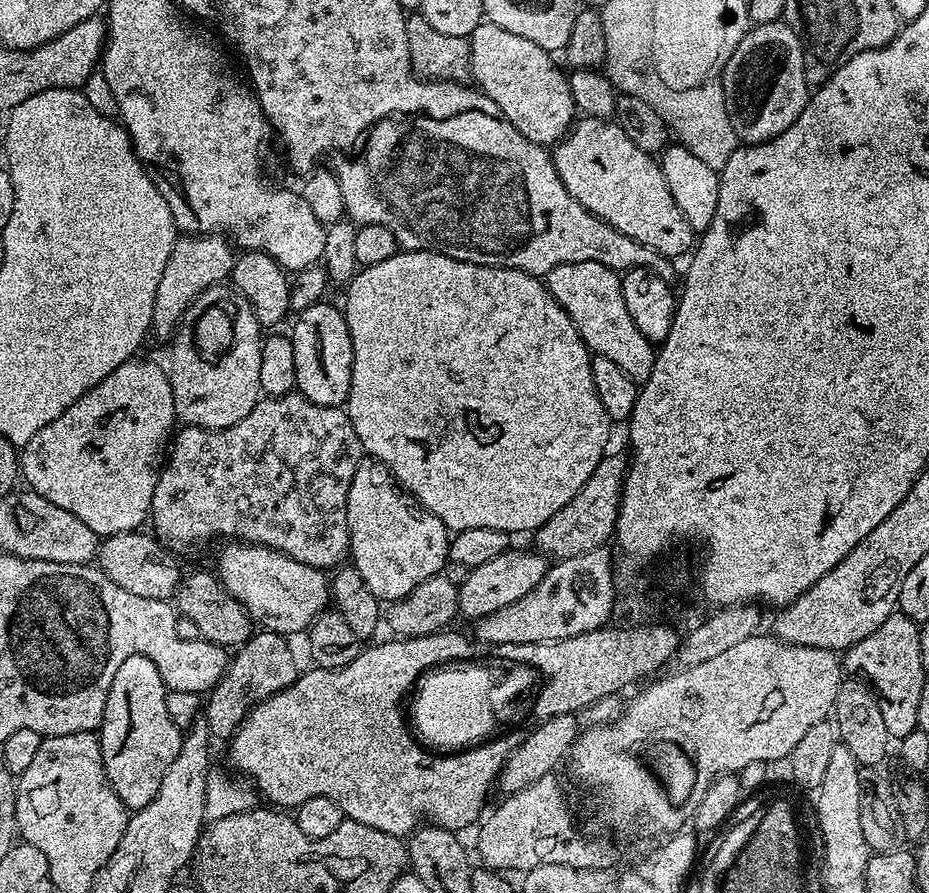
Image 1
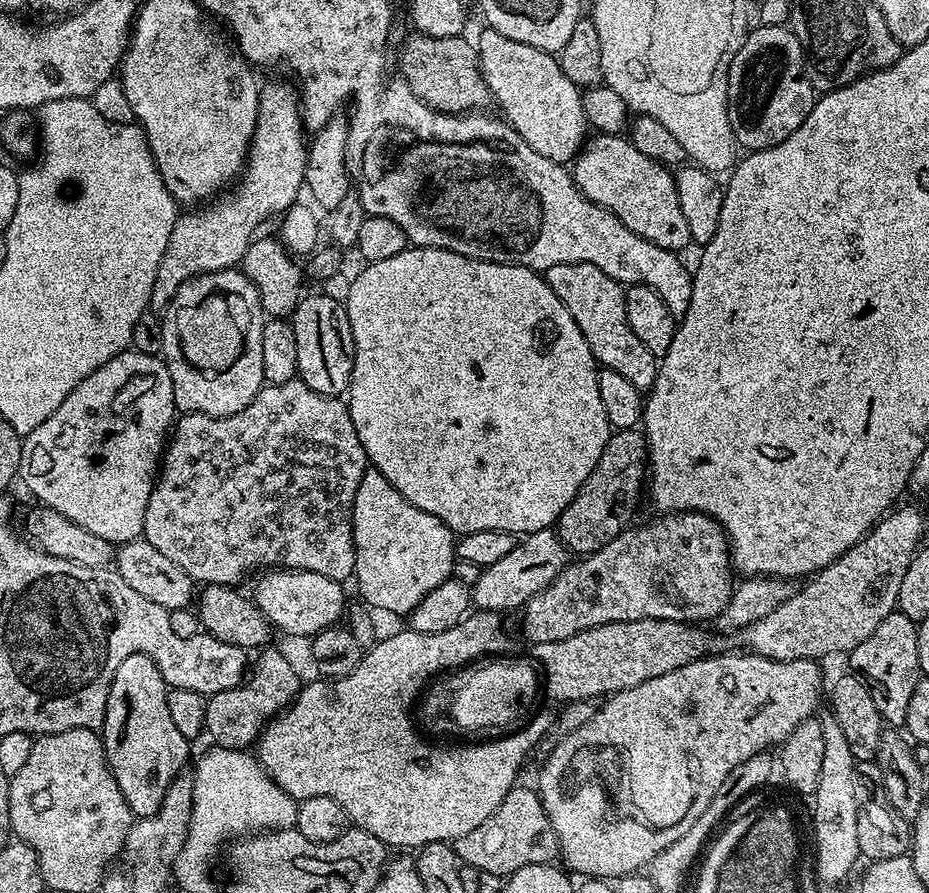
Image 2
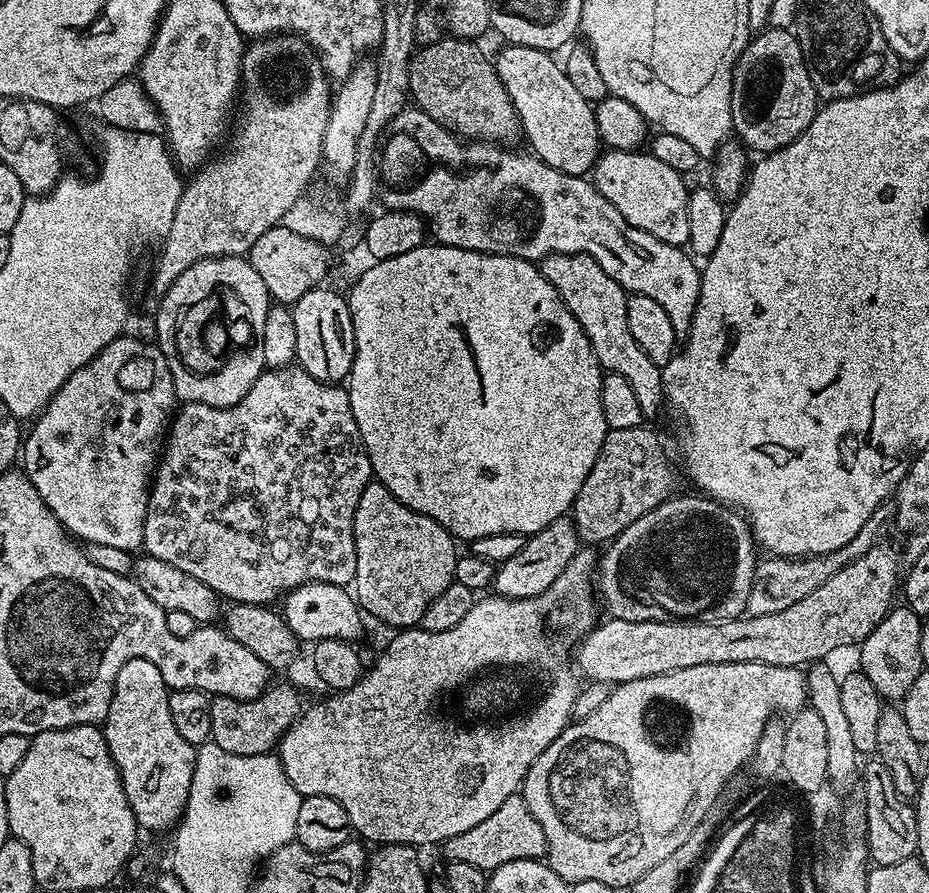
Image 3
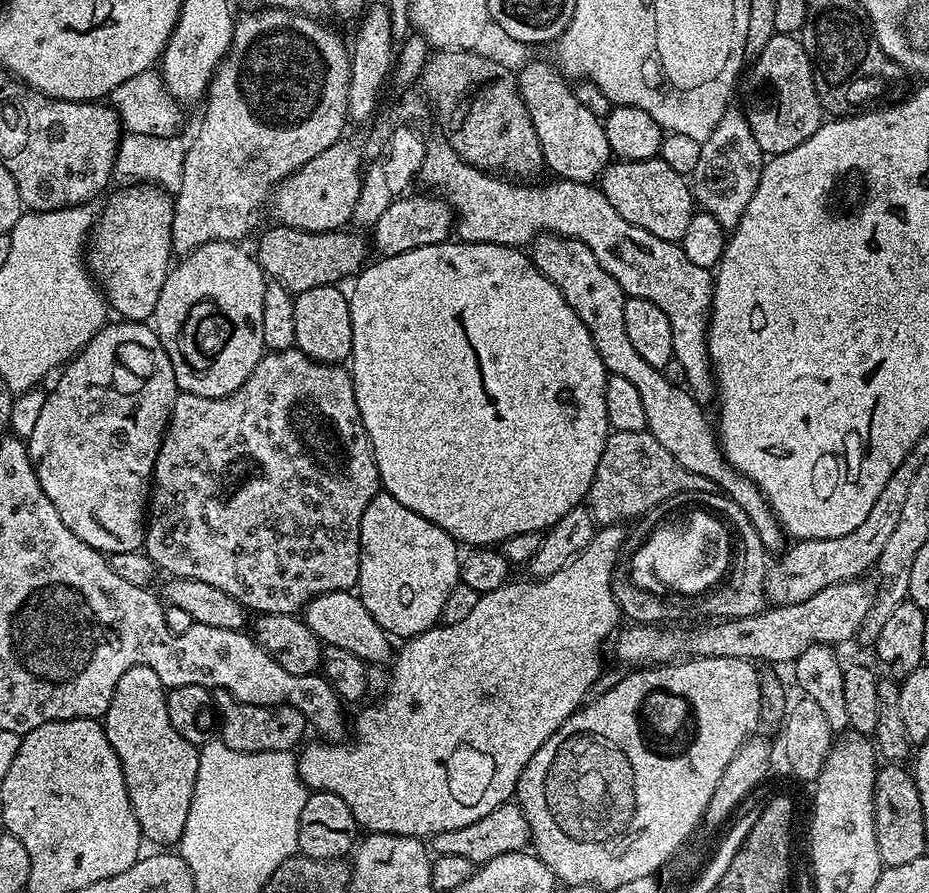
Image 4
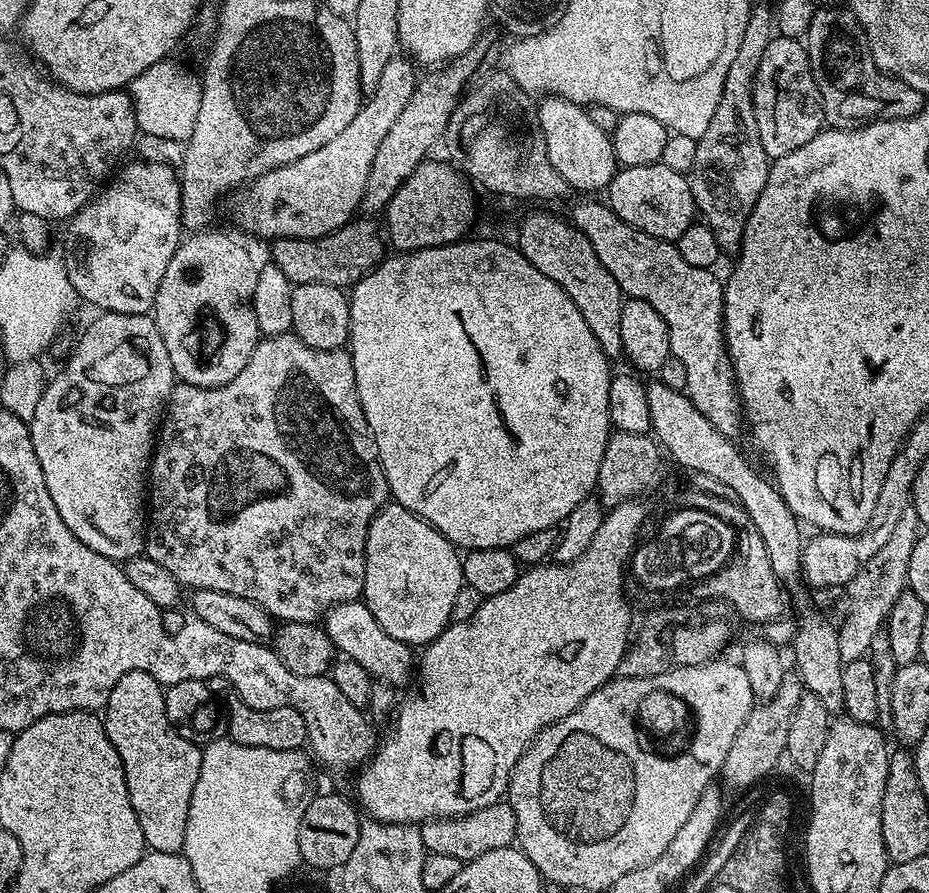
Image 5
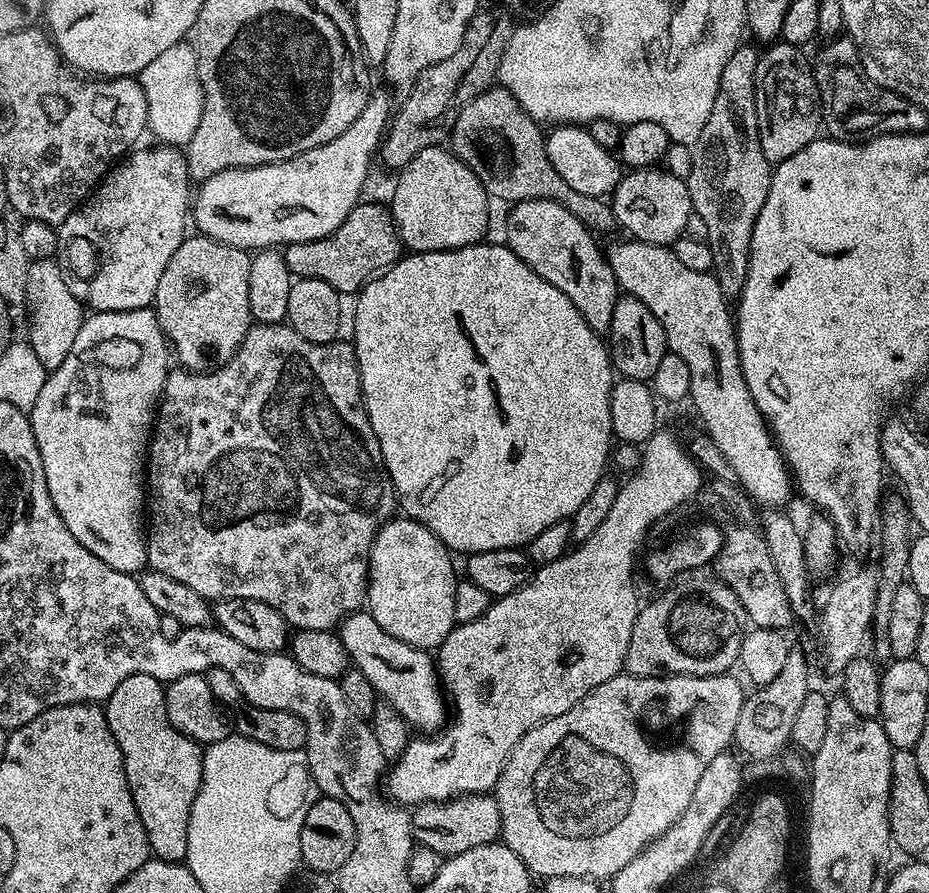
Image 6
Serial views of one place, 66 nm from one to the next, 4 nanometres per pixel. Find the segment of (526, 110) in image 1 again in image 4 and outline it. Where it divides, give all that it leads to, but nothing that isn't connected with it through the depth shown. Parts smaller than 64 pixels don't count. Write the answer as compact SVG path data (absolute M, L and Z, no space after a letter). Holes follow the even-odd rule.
M536 60L533 64L528 64L518 72L518 87L520 97L526 102L526 110L534 122L534 130L538 130L538 142L542 146L542 154L547 171L555 174L562 180L573 180L583 184L591 184L599 181L604 174L604 169L608 167L613 159L610 146L606 142L606 134L601 117L590 114L582 102L578 102L575 91L571 87L560 81L561 73L555 67L551 68L548 64Z

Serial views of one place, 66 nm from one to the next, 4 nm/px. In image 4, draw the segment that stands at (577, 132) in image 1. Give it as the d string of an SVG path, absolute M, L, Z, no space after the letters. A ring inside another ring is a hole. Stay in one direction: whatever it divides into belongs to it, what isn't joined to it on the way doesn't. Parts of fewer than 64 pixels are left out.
M616 160L604 169L598 181L600 191L606 194L610 206L626 222L638 226L642 230L650 230L663 240L678 242L682 234L686 234L686 226L690 226L690 218L694 211L694 197L689 181L679 176L666 162L661 160Z

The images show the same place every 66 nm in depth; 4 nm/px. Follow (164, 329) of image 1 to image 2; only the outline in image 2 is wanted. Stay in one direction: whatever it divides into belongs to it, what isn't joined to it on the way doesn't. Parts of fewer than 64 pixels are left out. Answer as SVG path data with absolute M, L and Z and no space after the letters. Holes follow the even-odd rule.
M265 83L260 90L256 129L252 143L248 145L248 158L242 169L244 184L237 183L211 202L185 211L188 212L185 216L184 213L177 215L176 225L158 265L149 300L151 307L157 310L167 308L180 287L195 276L237 267L243 261L254 237L261 231L260 223L271 216L287 212L299 201L296 199L300 192L302 196L305 187L307 161L306 129L297 89L288 84Z

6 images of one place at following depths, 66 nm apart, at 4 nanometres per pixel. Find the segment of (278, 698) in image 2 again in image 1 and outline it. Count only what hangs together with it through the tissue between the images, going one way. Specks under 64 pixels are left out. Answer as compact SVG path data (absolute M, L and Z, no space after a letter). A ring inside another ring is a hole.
M267 630L257 631L245 644L239 645L235 649L234 655L228 661L228 667L224 670L224 677L212 687L212 691L207 693L206 703L202 708L203 719L208 722L208 731L213 737L232 737L240 723L248 717L249 712L260 703L261 700L270 698L276 692L282 691L286 686L295 682L298 675L296 668L296 656L288 649L289 641L278 632Z

